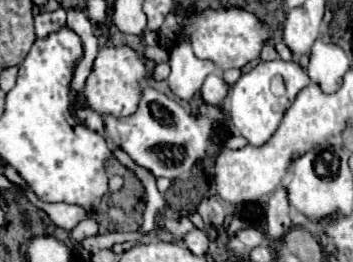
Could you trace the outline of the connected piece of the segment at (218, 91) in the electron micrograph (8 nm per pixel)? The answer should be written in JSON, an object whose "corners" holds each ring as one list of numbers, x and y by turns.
{"corners":[[211,73,201,87,201,97,209,105,221,105,229,97,229,91,231,87,225,83,225,79,219,73]]}

